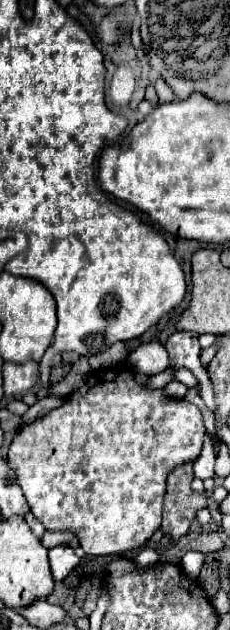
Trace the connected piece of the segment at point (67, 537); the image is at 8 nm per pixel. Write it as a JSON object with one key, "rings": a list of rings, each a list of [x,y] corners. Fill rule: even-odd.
{"rings":[[[45,531],[41,543],[51,549],[51,547],[57,547],[57,545],[71,545],[73,549],[79,545],[75,533],[69,533],[69,531]]]}

